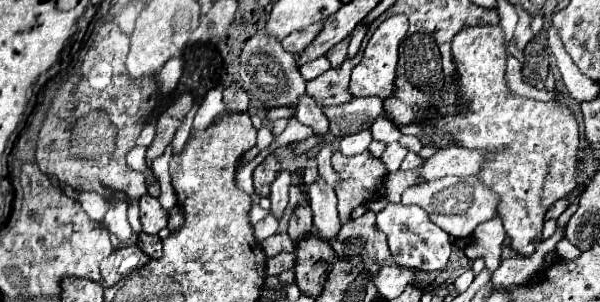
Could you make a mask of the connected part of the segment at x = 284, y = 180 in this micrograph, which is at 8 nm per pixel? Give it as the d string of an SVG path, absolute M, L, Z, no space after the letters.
M281 171L279 177L271 185L271 195L269 195L269 199L271 199L271 213L277 217L277 221L283 217L283 211L287 207L289 185L291 185L291 173L289 171Z

